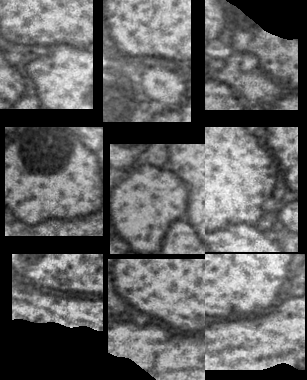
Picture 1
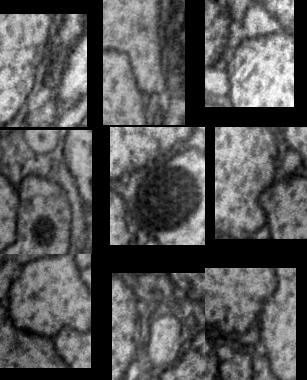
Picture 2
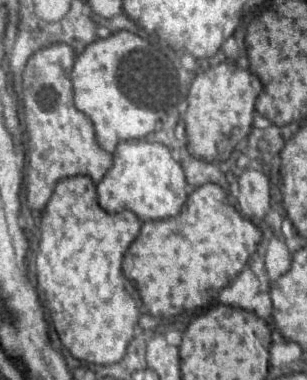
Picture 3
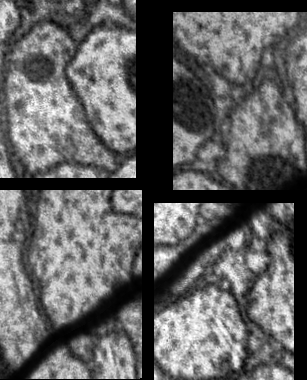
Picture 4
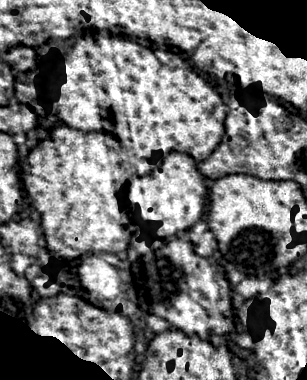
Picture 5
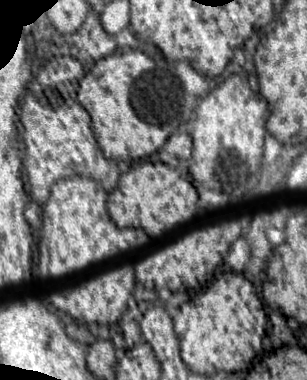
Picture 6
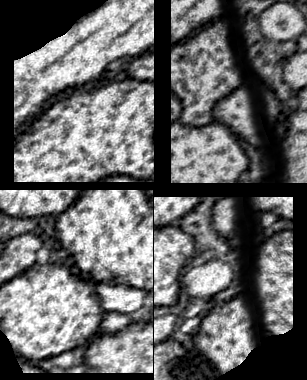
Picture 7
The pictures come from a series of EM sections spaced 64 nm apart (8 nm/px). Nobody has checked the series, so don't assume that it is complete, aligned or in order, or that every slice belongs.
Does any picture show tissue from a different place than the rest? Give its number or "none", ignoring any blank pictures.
none

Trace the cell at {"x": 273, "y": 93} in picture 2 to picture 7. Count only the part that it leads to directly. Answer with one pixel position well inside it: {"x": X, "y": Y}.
{"x": 42, "y": 311}

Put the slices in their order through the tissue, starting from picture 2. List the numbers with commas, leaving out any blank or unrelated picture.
2, 3, 7, 6, 1, 5, 4

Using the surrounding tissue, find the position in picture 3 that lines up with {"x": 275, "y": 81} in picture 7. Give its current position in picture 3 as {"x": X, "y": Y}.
{"x": 106, "y": 25}

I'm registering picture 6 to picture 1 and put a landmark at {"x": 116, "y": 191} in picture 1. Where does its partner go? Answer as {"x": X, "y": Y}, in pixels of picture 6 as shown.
{"x": 165, "y": 166}

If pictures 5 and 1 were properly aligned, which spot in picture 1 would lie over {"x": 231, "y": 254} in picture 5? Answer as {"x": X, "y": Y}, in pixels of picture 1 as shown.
{"x": 64, "y": 135}

